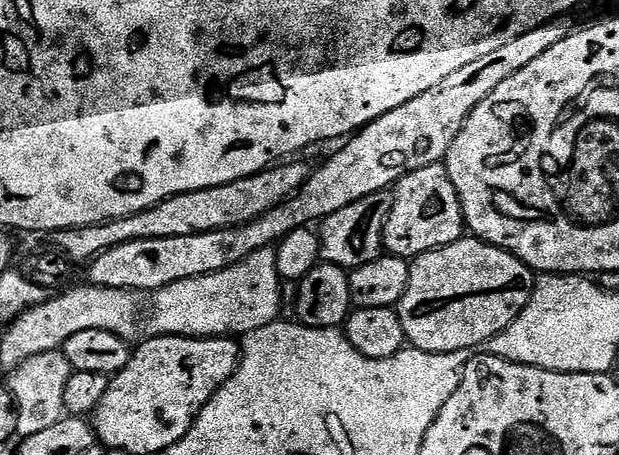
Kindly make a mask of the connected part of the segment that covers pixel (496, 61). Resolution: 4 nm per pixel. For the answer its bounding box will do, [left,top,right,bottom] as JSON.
[88,20,571,290]

